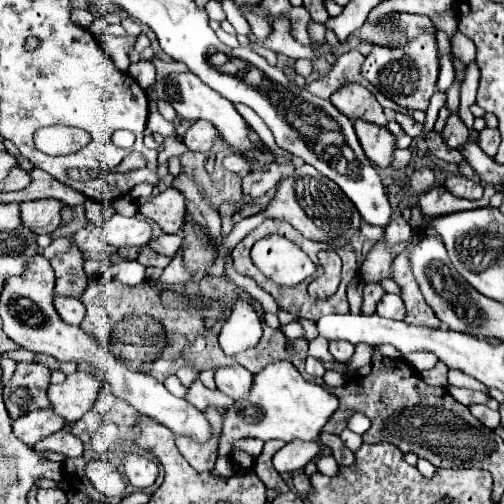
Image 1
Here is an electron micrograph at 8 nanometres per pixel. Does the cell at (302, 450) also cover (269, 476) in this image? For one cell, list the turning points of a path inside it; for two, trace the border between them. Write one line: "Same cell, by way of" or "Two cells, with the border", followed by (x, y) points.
Two cells, with the border (286, 443), (273, 456), (274, 467), (286, 477)

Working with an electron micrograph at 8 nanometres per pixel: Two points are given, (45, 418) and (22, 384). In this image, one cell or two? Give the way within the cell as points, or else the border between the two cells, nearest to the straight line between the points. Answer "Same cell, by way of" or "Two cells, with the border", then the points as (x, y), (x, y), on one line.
Two cells, with the border (13, 420), (16, 420), (18, 417), (21, 417), (22, 415), (27, 415), (28, 413), (30, 413), (30, 411), (51, 408)

